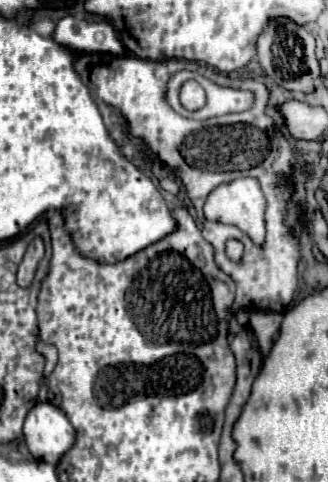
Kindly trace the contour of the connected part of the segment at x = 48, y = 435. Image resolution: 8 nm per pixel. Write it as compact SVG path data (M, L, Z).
M36 403L24 421L24 439L34 459L56 465L60 457L74 445L74 429L52 403Z

